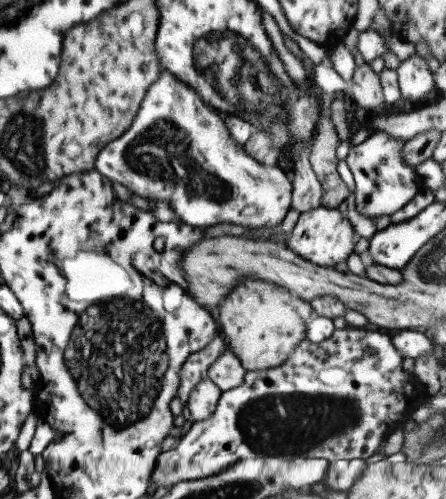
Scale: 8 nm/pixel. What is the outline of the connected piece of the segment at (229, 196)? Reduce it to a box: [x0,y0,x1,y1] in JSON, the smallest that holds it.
[93,69,291,229]

